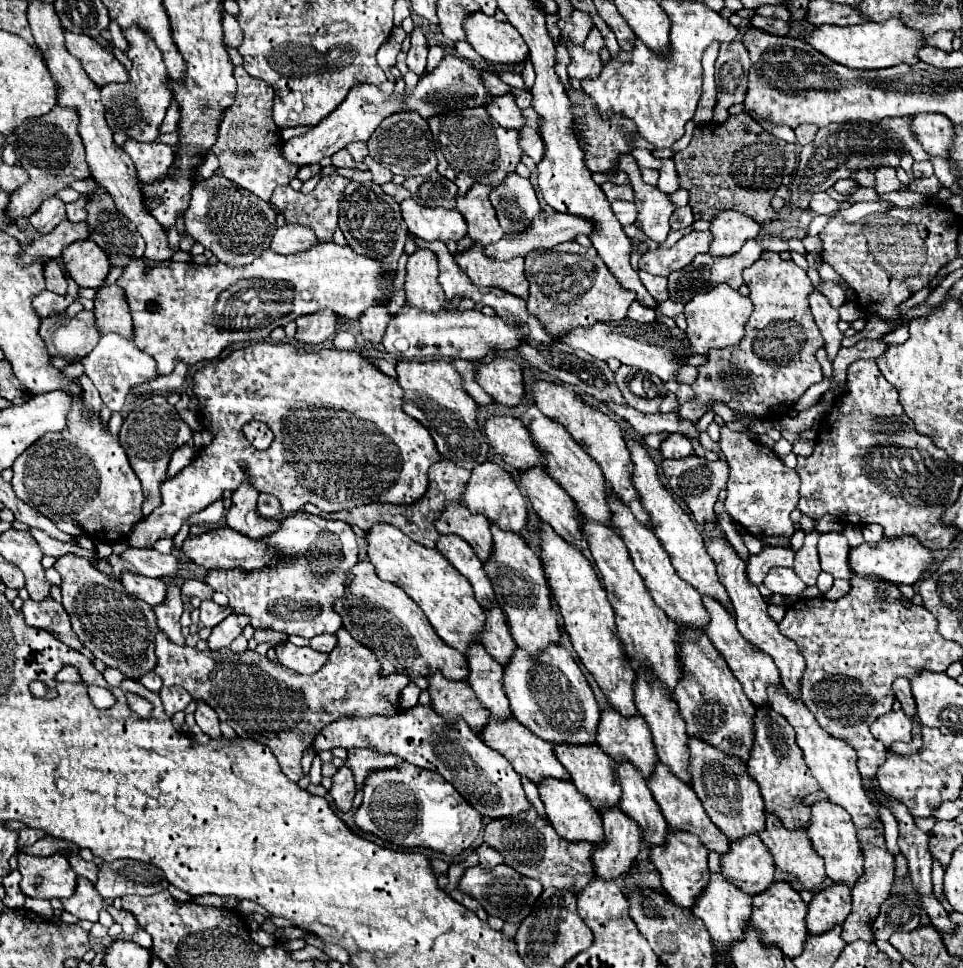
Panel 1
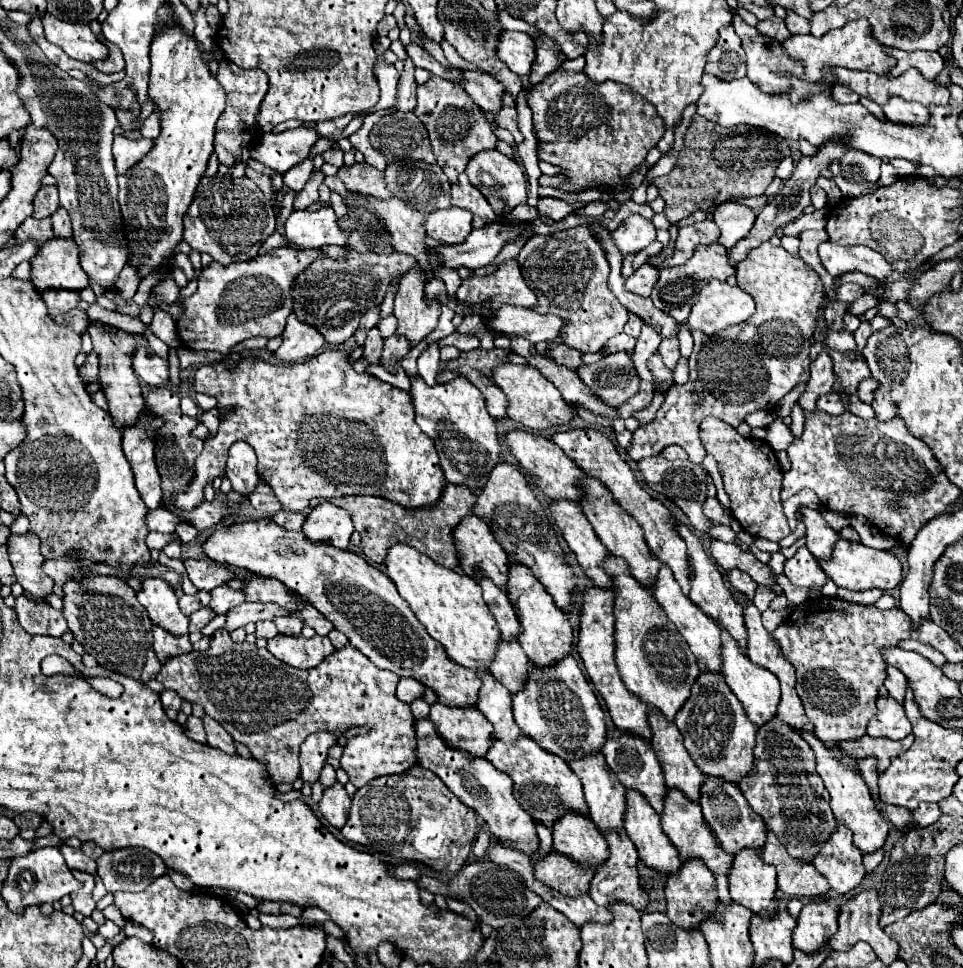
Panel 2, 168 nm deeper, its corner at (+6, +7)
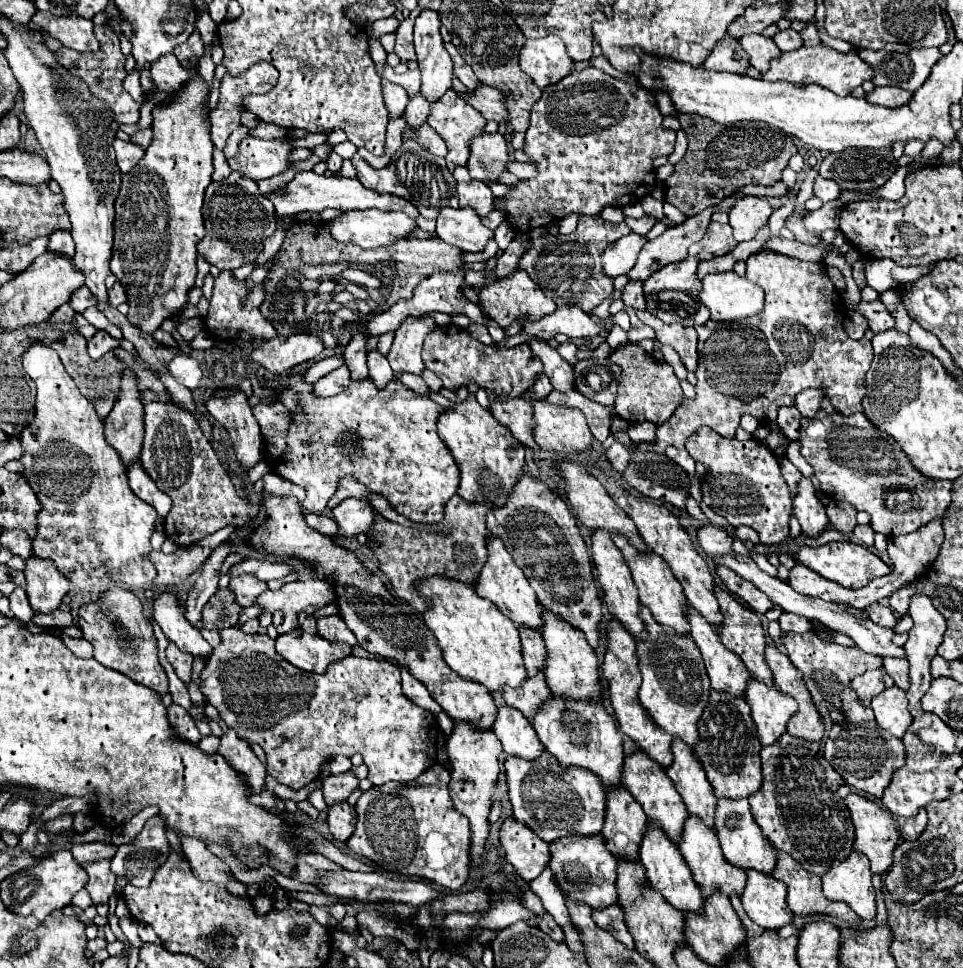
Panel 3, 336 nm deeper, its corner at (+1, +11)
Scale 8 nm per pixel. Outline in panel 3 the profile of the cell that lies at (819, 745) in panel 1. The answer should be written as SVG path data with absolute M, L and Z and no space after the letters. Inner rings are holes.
M851 793L849 797L845 797L845 803L847 803L849 811L851 811L851 819L853 819L853 825L855 825L855 835L857 835L855 845L853 845L855 851L869 857L873 873L885 875L889 871L889 867L893 865L893 851L895 851L895 847L897 847L897 843L901 839L891 813L885 811L883 807L879 807L877 803L867 801L859 793Z

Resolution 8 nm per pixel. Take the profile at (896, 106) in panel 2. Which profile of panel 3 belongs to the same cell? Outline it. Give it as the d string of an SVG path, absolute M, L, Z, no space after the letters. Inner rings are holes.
M875 87L871 93L865 95L865 99L883 107L901 107L911 101L911 95L911 91L905 91L901 87Z

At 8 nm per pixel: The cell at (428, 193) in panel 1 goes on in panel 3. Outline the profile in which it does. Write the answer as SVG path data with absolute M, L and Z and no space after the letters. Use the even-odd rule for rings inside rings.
M403 139L401 149L393 155L389 165L385 165L383 169L373 169L359 155L355 155L351 161L357 169L357 179L365 187L375 189L379 193L393 193L397 197L409 199L417 207L417 211L427 219L435 219L439 215L441 207L453 207L453 209L459 207L457 193L455 193L455 179L453 179L451 171L447 169L445 159L425 151L425 147L421 147L413 139Z

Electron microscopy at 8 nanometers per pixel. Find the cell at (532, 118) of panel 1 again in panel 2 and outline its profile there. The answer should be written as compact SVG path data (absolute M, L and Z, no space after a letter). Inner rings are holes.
M504 93L504 97L502 97L502 109L500 109L500 113L496 115L496 123L498 123L502 129L508 129L508 131L514 135L516 143L520 145L520 143L524 141L524 137L522 137L522 133L520 133L520 129L518 129L516 119L518 119L516 103L514 103L512 95Z

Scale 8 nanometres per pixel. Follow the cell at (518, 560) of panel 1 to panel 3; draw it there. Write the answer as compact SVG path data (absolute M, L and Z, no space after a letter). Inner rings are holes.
M545 611L545 625L543 625L543 641L547 645L549 657L547 657L547 667L545 667L545 679L549 685L551 695L561 695L563 699L589 699L589 701L603 701L603 691L601 691L601 675L599 675L599 665L597 665L597 655L593 647L585 641L585 635L571 627L569 623L559 621L553 613Z

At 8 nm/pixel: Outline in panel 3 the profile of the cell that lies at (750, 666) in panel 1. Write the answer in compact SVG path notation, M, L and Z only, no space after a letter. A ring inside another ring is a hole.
M757 679L749 681L747 703L751 705L751 717L757 727L757 737L763 747L777 743L777 739L787 731L789 719L797 713L797 703L783 695L775 687L767 687Z

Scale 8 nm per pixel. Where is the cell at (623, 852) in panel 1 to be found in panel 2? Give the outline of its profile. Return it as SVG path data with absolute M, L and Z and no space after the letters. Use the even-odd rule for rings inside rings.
M620 829L620 831L604 831L604 837L608 841L610 857L604 861L604 865L594 869L594 877L592 877L588 895L602 907L606 907L614 899L620 899L620 901L626 901L626 903L634 905L638 911L642 911L648 905L648 895L642 891L642 887L638 883L638 871L636 871L638 851L636 851L634 843L628 839L624 829Z

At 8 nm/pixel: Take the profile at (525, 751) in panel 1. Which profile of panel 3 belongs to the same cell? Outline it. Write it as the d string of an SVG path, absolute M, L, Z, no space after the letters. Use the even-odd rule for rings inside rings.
M543 751L535 761L507 757L507 787L517 821L533 829L543 841L551 843L571 835L599 835L605 821L605 791L591 771L577 767L563 769L553 755Z

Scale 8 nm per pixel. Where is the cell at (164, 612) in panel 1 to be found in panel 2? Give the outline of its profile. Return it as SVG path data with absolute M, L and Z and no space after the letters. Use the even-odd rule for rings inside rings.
M156 625L152 627L152 633L154 633L152 647L160 661L192 651L192 643L188 641L188 635L168 635L168 631L164 631L162 627L156 627Z

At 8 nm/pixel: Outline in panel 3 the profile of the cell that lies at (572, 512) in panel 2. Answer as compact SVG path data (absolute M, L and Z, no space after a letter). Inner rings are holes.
M593 531L593 545L591 545L591 551L593 551L593 561L595 561L595 567L597 567L597 577L599 577L599 583L605 591L605 605L609 609L609 613L621 621L621 625L635 637L635 639L643 639L645 637L645 625L641 623L641 617L639 617L639 609L641 609L641 603L639 603L639 595L637 595L637 587L631 579L631 571L629 567L625 565L625 559L623 559L623 553L615 547L615 543L609 539L609 535L605 531Z

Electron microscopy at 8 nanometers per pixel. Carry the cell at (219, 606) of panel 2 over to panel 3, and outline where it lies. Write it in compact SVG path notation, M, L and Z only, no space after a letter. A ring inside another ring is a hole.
M237 575L237 577L231 579L229 587L235 593L237 603L241 607L249 607L267 589L267 583L261 581L261 579L257 579L257 577L253 577L253 575Z

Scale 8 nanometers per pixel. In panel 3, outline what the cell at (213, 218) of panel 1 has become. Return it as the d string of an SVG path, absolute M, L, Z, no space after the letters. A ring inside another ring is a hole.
M231 173L227 179L211 183L207 187L203 219L207 235L197 245L197 251L219 271L233 271L237 267L253 263L263 251L263 241L277 229L273 203L263 193L259 193L255 181L245 179L239 173Z

